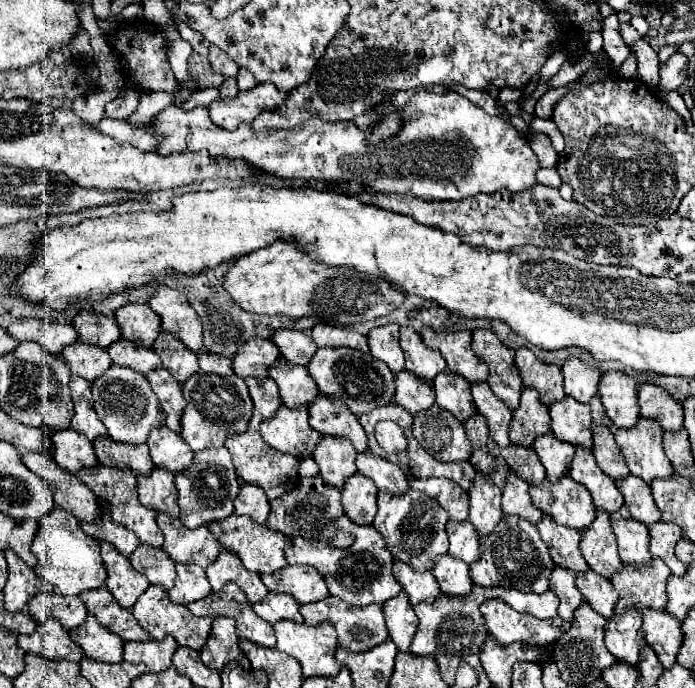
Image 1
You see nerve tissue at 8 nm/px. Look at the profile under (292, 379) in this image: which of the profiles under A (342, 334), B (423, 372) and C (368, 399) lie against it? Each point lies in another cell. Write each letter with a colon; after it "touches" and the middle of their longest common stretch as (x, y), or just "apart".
A: apart
B: apart
C: touches (313, 379)

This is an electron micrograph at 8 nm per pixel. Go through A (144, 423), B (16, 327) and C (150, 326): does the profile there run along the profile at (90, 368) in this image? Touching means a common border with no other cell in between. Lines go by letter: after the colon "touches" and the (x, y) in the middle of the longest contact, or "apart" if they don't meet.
A: touches (103, 373)
B: touches (68, 346)
C: apart

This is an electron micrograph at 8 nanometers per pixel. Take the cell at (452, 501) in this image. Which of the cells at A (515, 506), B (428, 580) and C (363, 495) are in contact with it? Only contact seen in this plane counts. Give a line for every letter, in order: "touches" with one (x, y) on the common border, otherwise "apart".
A: apart
B: apart
C: apart

